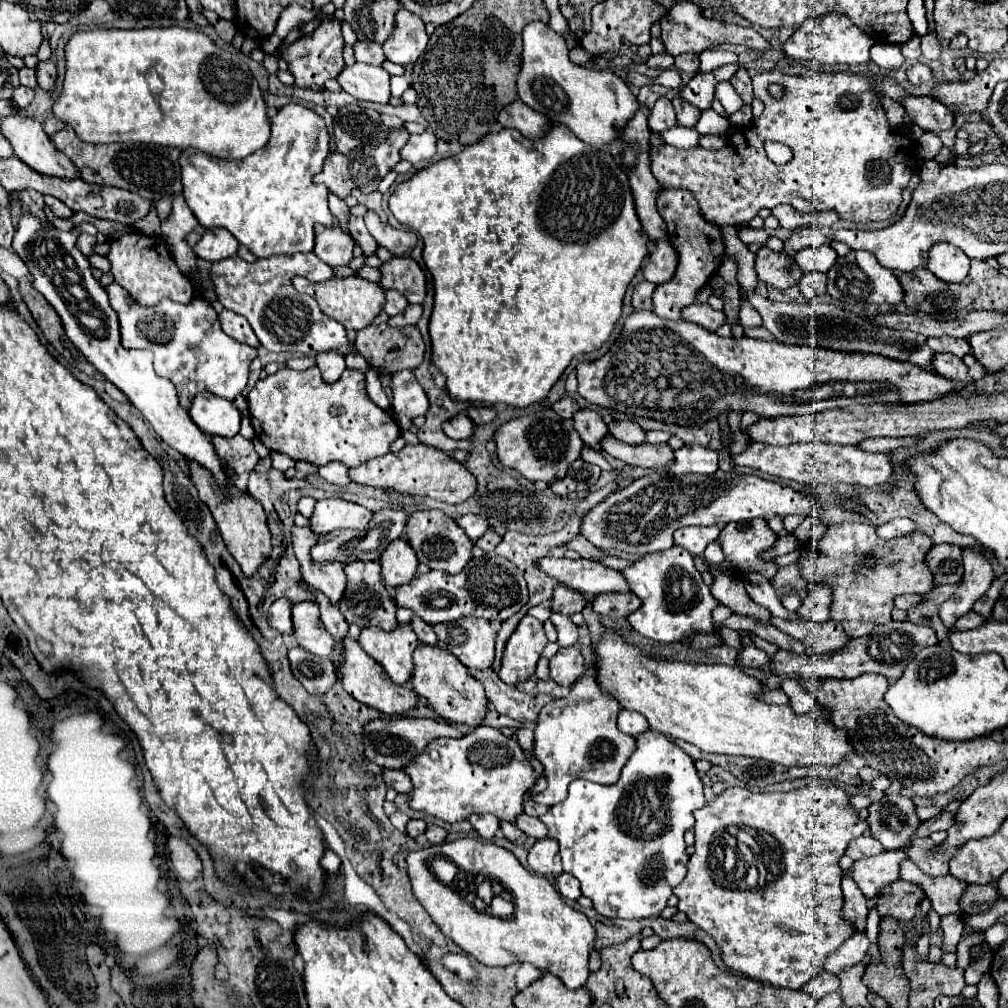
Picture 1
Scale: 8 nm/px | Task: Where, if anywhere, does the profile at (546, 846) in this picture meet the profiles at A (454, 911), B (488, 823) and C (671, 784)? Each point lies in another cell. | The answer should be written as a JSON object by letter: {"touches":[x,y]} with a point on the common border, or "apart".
{"A":{"touches":[539,874]},"B":"apart","C":{"touches":[558,851]}}

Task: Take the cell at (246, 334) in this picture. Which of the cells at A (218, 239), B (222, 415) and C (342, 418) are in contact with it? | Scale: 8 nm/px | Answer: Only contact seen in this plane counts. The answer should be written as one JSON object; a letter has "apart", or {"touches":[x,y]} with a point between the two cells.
{"A":"apart","B":"apart","C":"apart"}

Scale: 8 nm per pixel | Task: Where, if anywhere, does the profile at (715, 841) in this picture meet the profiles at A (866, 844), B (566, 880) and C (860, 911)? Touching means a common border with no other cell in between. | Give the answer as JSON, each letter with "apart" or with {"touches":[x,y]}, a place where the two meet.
{"A":{"touches":[850,841]},"B":"apart","C":{"touches":[844,904]}}

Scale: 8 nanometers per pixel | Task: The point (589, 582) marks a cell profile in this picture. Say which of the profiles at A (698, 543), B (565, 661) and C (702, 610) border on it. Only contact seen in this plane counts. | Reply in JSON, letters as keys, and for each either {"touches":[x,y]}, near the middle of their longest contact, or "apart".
{"A":"apart","B":"apart","C":{"touches":[626,580]}}

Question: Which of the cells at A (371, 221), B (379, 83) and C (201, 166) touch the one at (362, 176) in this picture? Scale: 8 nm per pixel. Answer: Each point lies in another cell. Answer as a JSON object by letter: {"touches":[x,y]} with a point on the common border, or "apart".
{"A":"apart","B":"apart","C":{"touches":[319,172]}}

